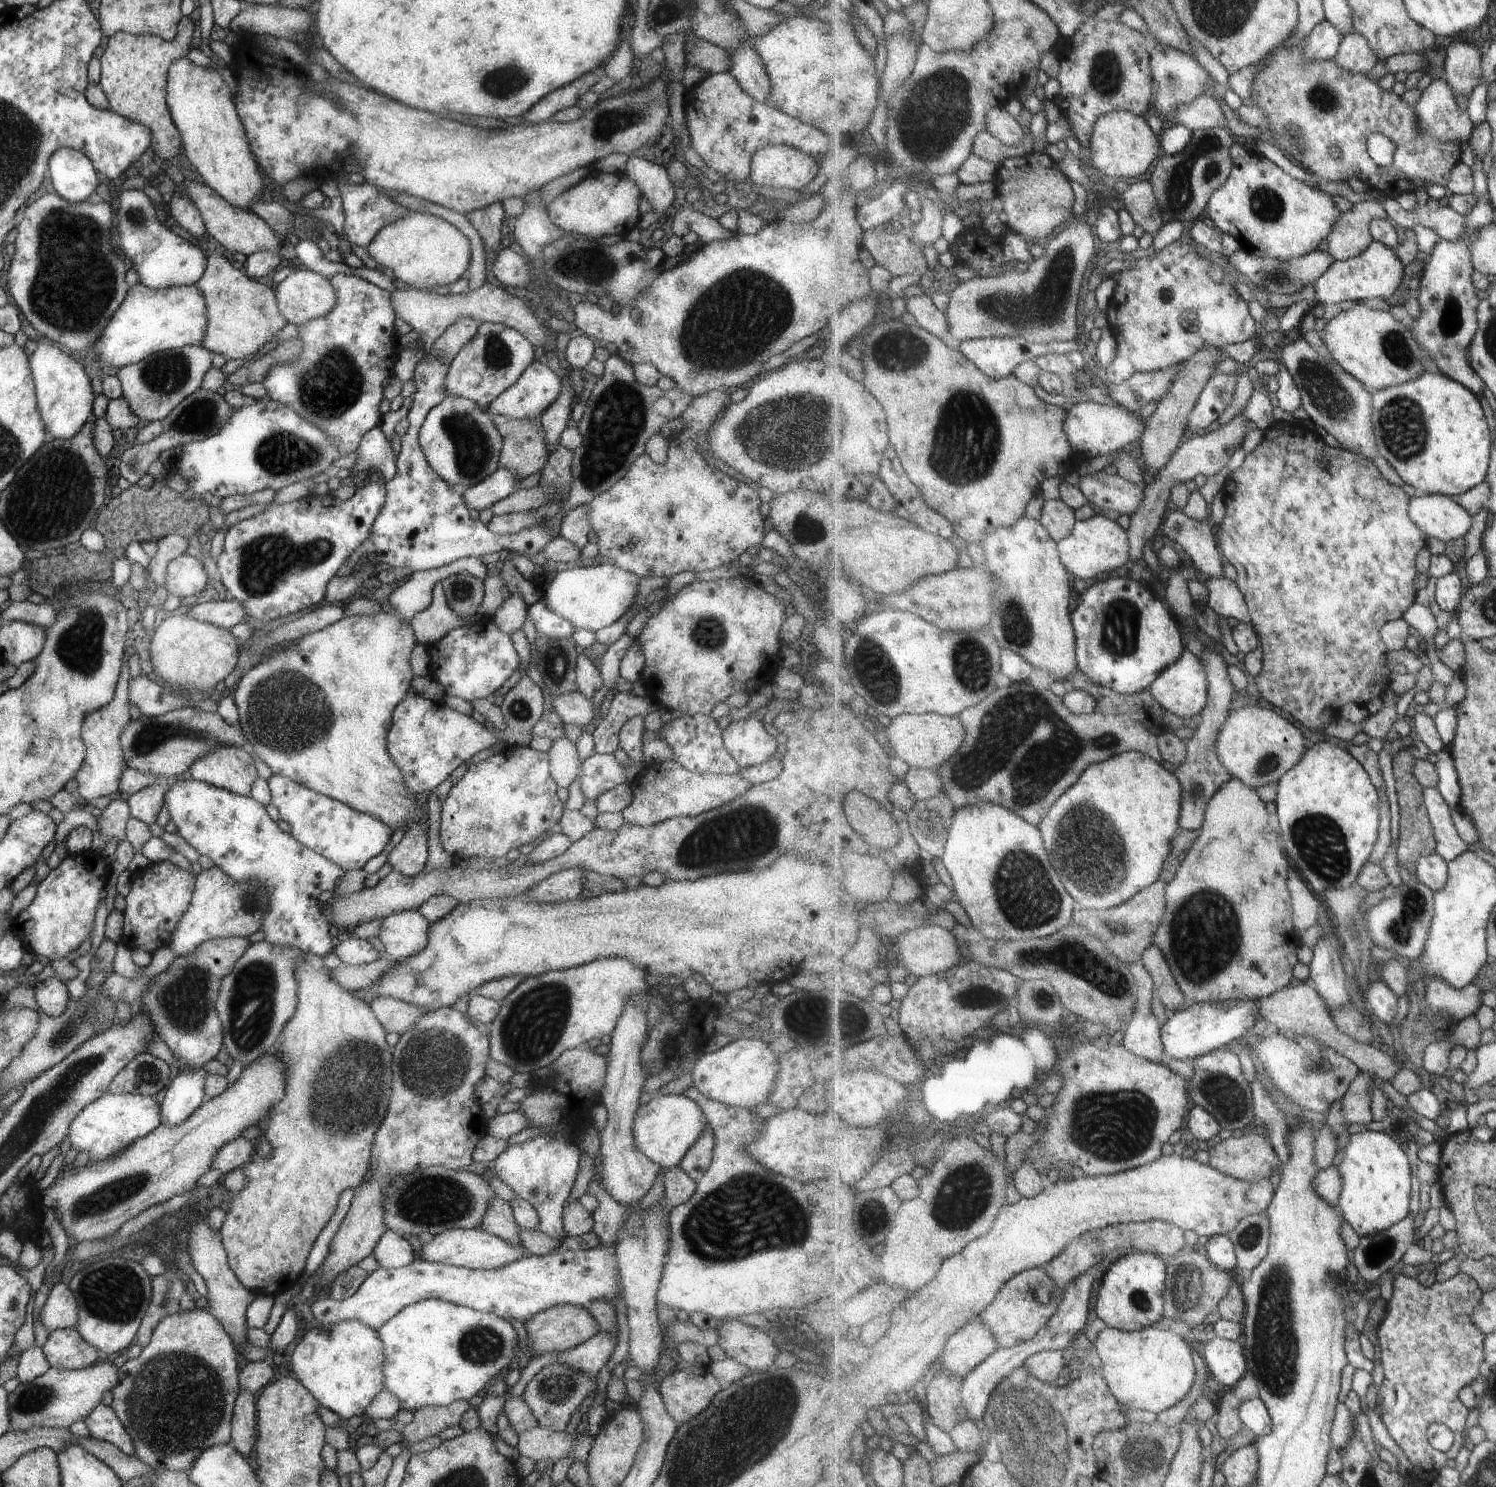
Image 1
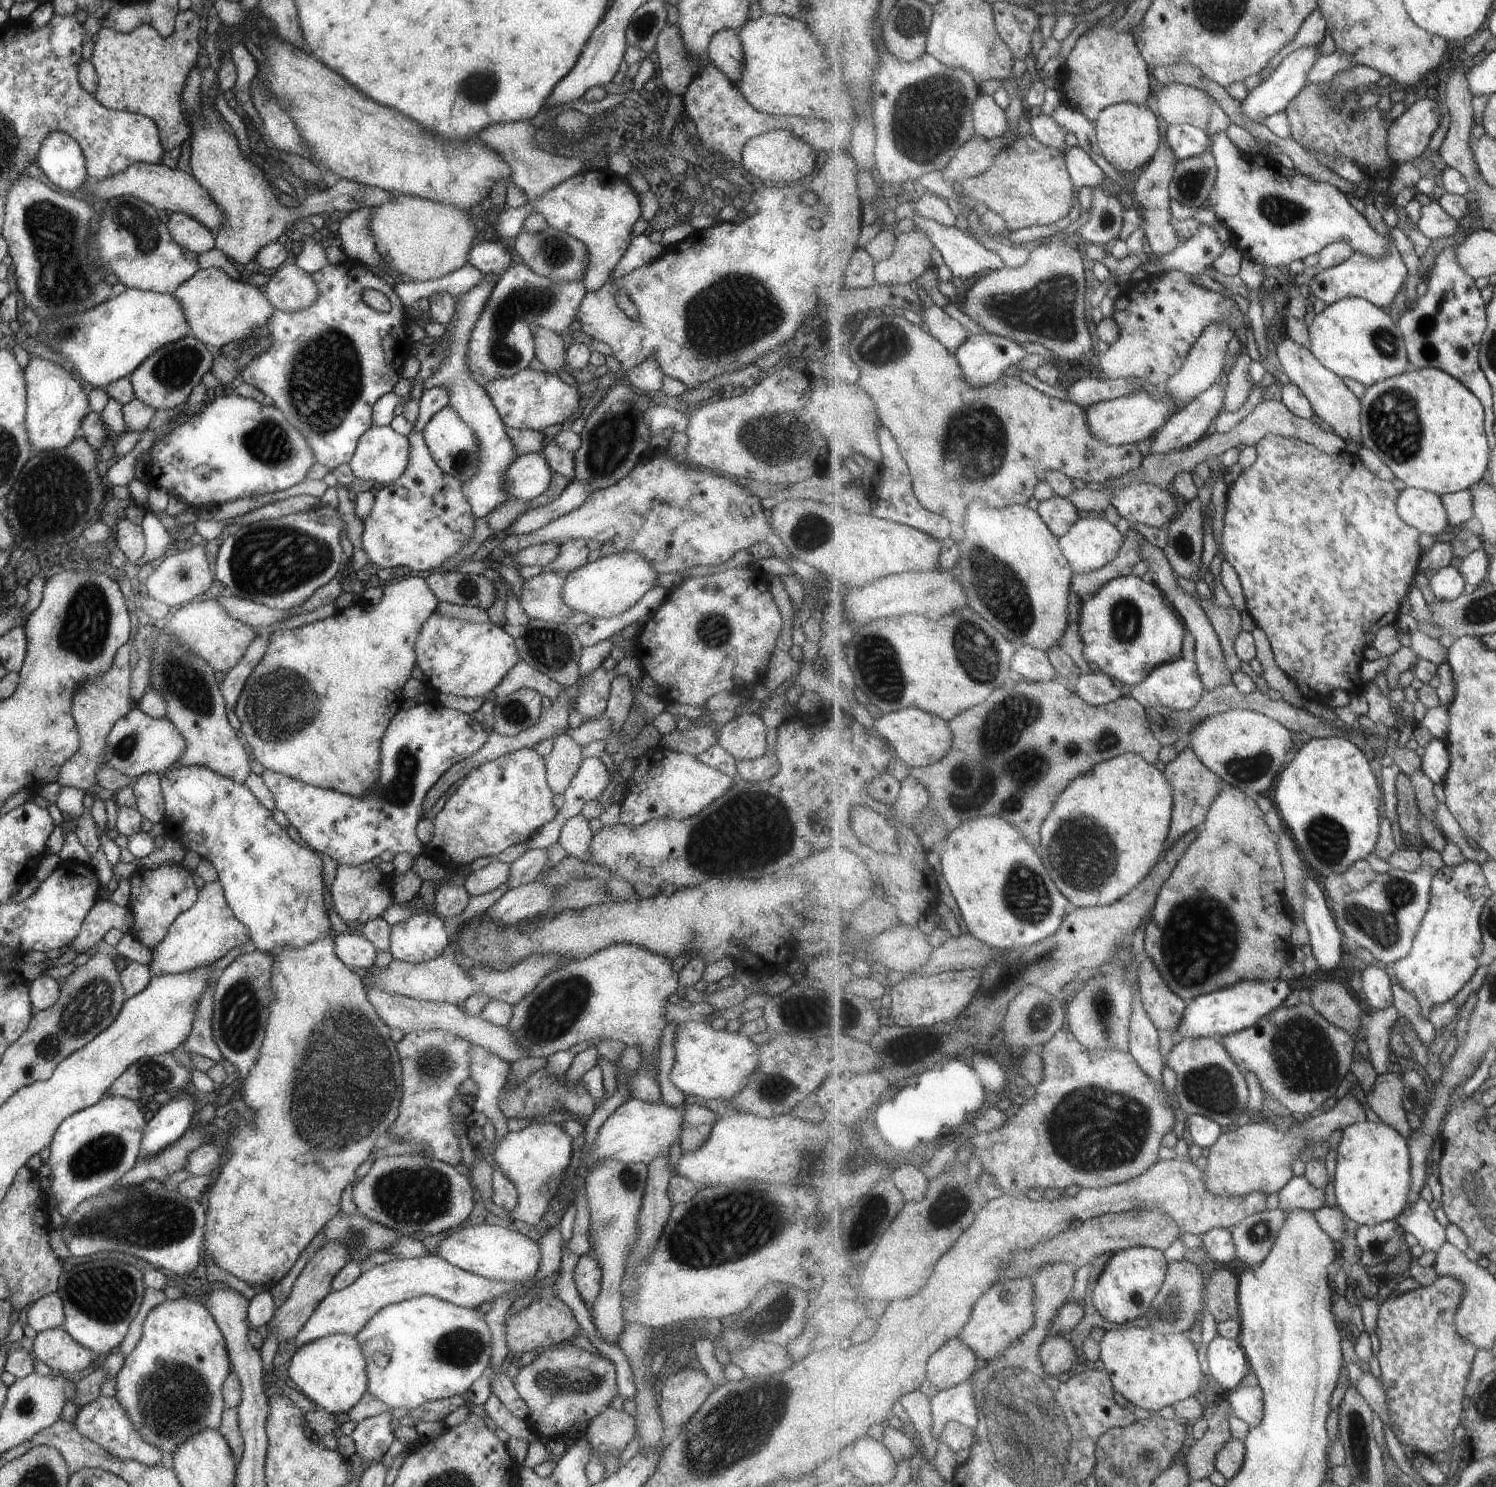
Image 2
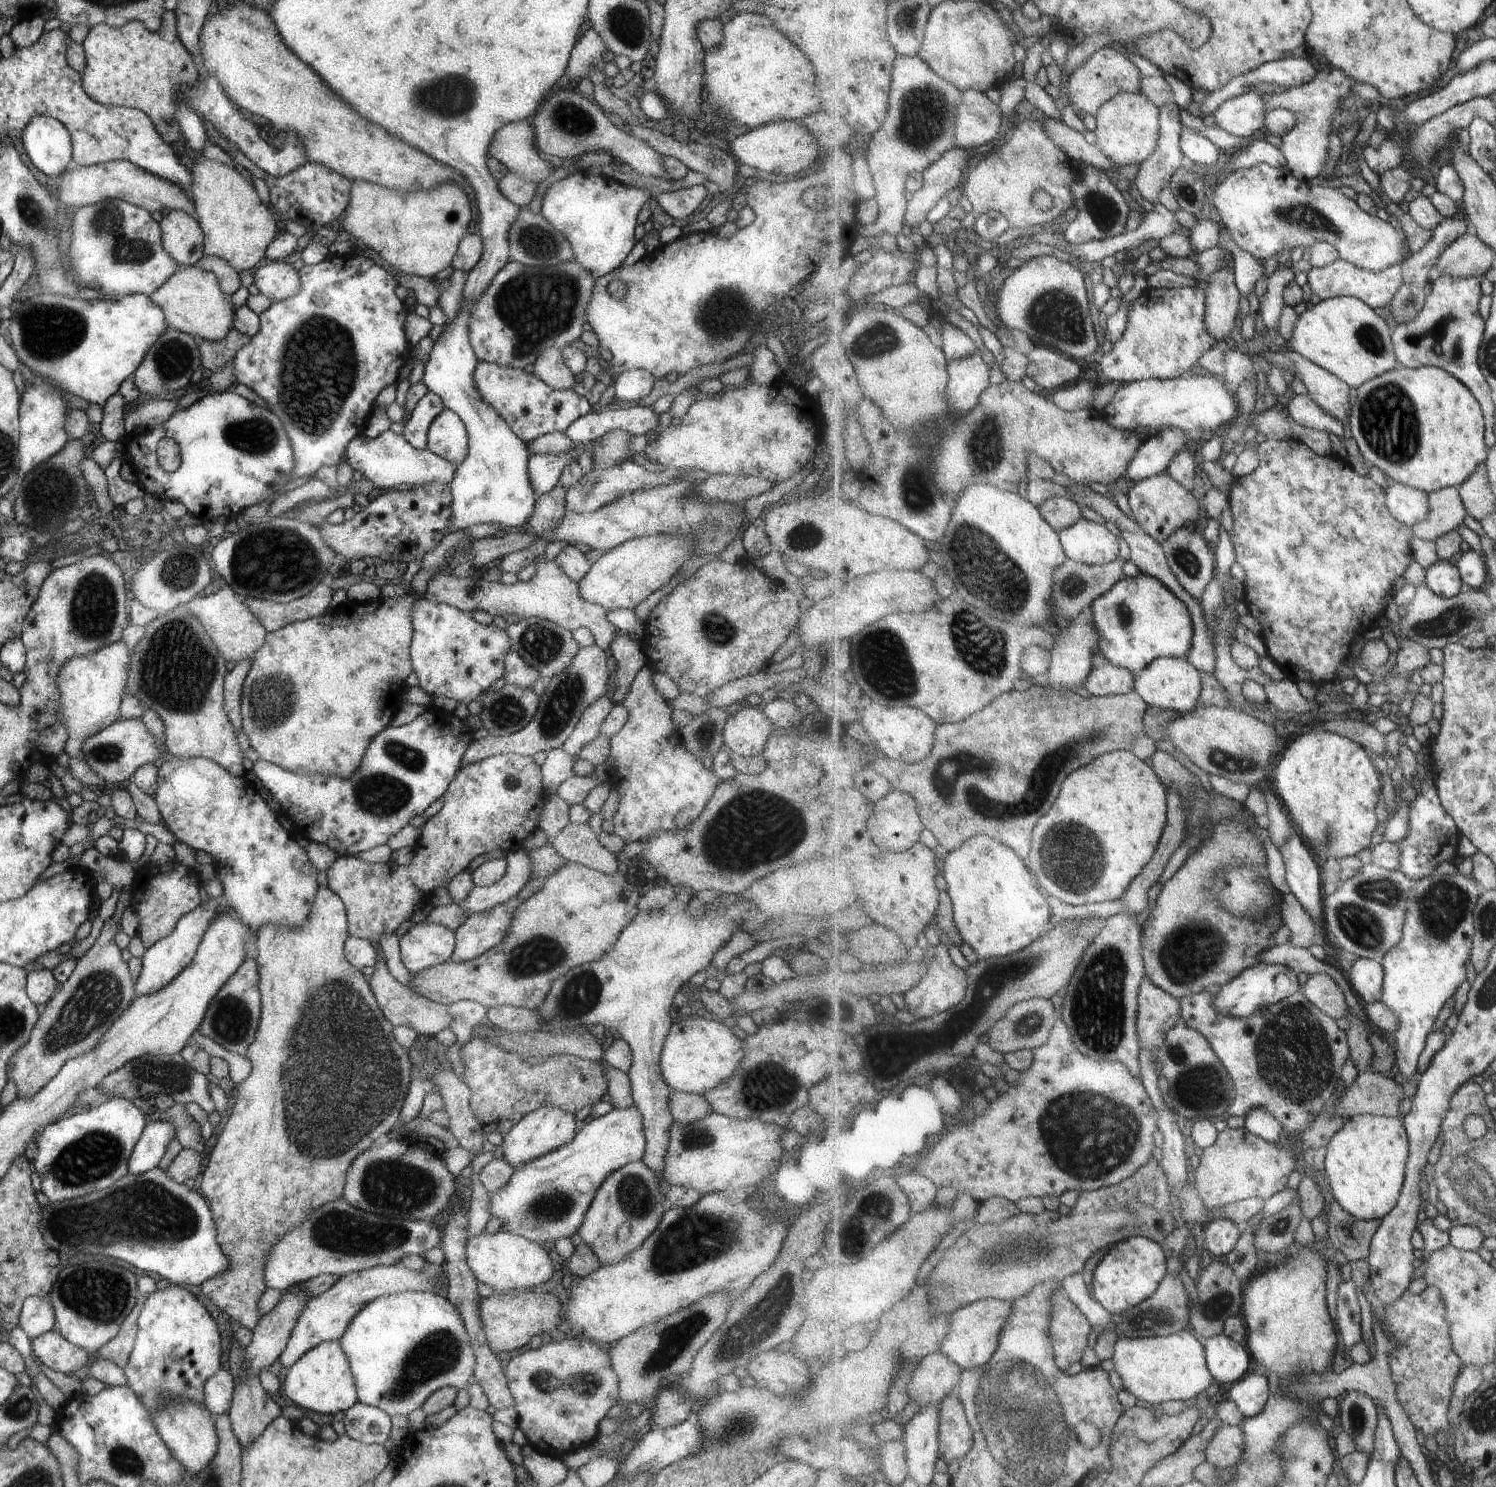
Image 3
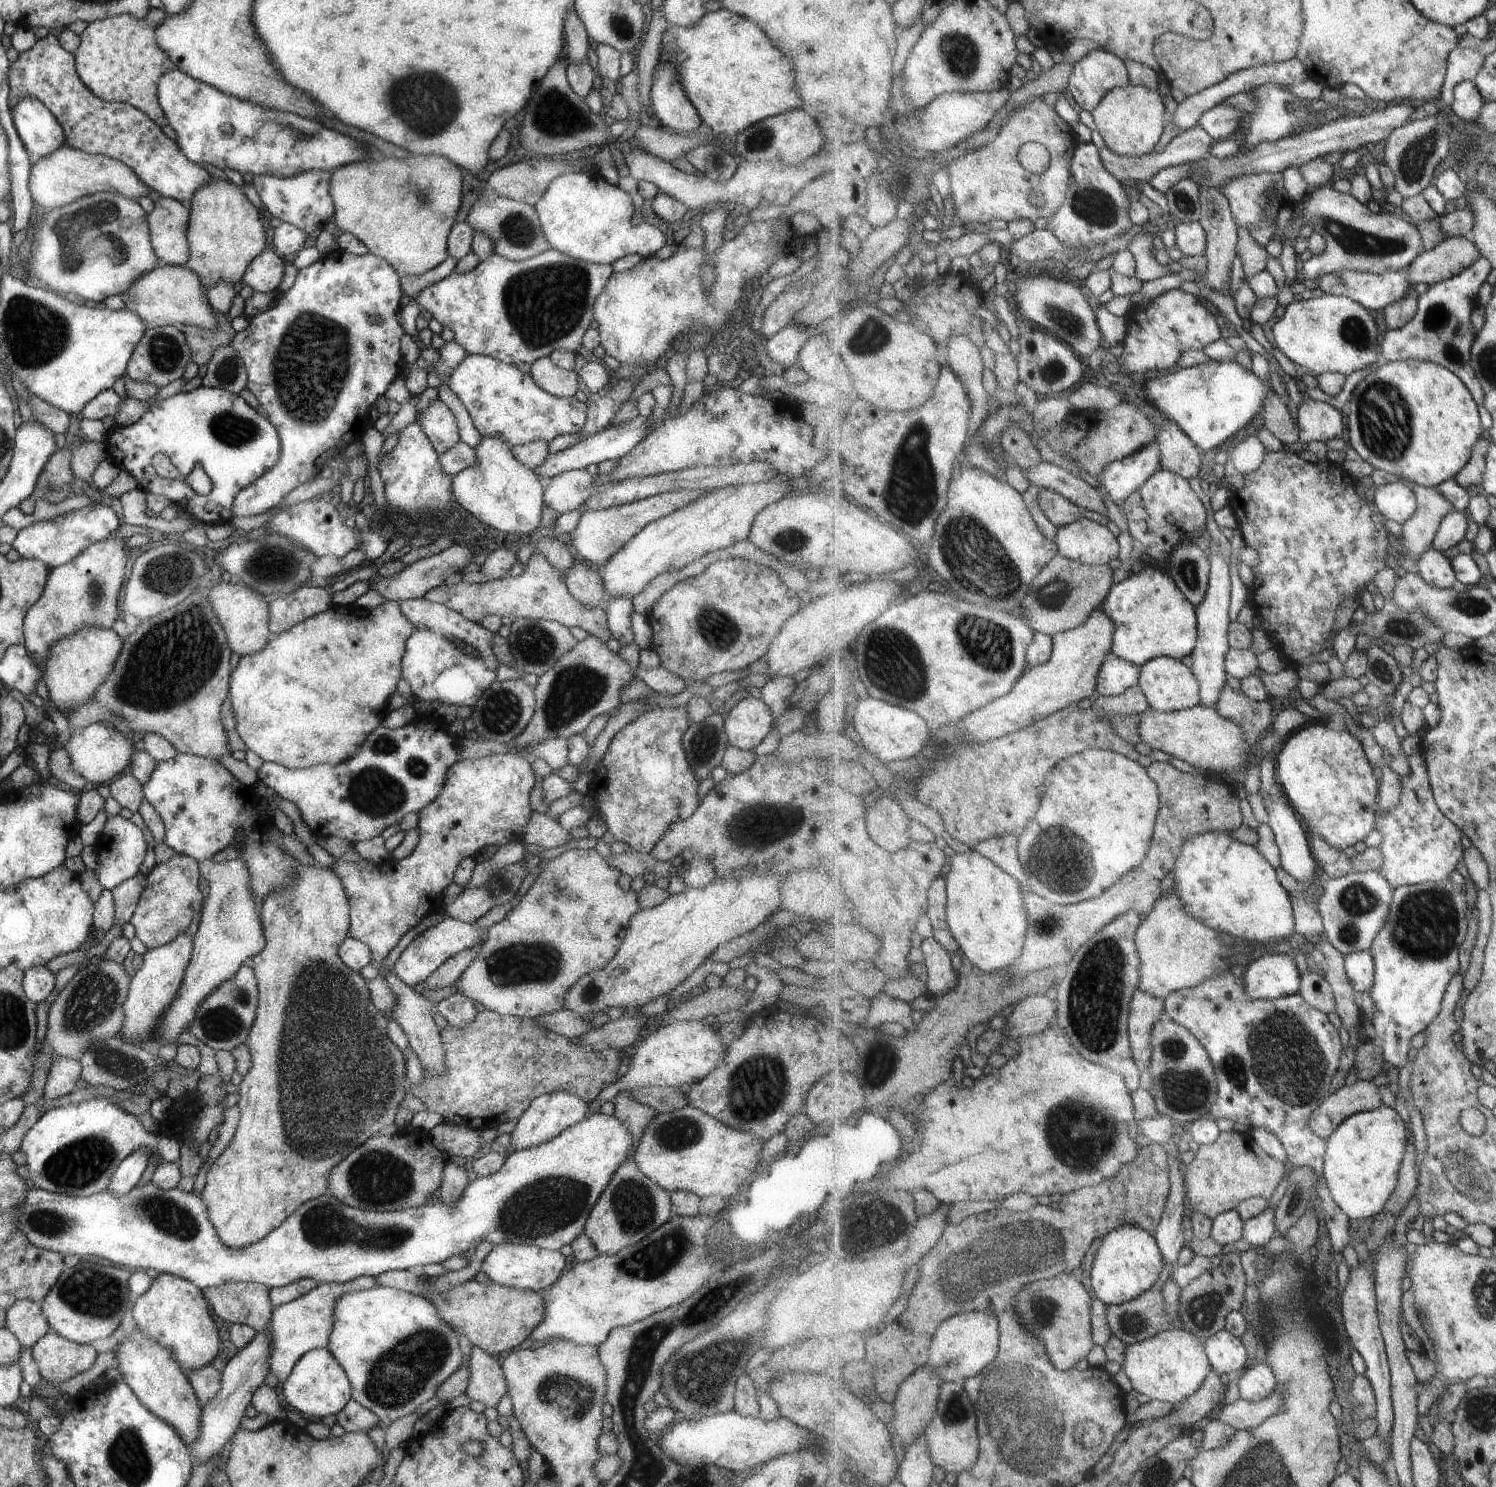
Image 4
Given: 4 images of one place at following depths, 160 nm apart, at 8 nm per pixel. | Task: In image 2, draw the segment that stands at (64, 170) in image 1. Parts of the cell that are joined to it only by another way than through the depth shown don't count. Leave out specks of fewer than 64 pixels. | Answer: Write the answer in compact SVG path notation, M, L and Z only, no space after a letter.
M51 131L41 141L34 160L48 180L62 191L82 188L86 179L84 156L68 134Z

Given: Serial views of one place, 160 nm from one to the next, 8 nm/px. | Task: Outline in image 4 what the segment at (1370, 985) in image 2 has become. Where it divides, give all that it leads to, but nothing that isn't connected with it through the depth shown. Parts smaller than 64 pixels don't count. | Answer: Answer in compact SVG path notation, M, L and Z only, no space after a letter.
M1370 951L1345 957L1346 973L1357 993L1369 992L1375 984L1376 966Z

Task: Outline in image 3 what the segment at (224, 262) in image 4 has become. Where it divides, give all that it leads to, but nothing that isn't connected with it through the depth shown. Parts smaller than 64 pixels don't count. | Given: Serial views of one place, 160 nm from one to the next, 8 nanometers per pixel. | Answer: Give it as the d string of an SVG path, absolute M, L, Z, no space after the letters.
M200 155L190 168L187 192L194 204L194 216L203 233L202 254L226 260L233 270L255 266L264 257L267 245L280 230L280 220L263 205L251 180L247 181L235 167Z

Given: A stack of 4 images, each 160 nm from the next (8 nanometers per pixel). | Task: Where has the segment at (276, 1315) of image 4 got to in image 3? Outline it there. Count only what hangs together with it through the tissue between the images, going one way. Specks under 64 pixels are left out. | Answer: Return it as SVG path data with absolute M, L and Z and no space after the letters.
M400 1261L390 1265L377 1265L368 1269L341 1275L325 1292L309 1298L298 1314L295 1326L290 1332L285 1348L278 1356L282 1366L289 1368L304 1352L323 1341L338 1341L354 1314L361 1310L365 1303L381 1295L421 1291L435 1293L442 1282L443 1268L435 1263L425 1263L420 1270L404 1267Z

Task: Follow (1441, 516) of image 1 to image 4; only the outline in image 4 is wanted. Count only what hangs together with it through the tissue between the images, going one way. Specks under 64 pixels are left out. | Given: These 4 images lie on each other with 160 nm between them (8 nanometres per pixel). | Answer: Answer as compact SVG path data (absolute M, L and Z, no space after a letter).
M1399 481L1372 488L1370 494L1380 513L1401 525L1404 525L1418 509L1415 492Z

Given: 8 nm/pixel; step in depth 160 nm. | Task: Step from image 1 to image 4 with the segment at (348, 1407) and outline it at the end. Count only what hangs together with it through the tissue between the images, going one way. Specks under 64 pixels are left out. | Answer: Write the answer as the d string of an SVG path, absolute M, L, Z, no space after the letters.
M325 1347L311 1349L301 1355L287 1378L282 1382L281 1394L287 1406L307 1414L309 1418L323 1418L327 1414L336 1415L351 1399L350 1382L341 1365L329 1354Z

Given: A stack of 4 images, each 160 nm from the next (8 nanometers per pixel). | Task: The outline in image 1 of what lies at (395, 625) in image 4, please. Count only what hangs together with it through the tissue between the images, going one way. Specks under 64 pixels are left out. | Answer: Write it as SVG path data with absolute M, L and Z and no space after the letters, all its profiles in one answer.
M463 557L434 569L412 571L412 573L403 581L403 584L395 588L389 595L388 602L390 603L391 608L393 608L391 613L380 610L378 614L370 616L351 615L344 616L344 618L341 617L338 621L323 627L317 632L303 635L299 639L293 641L290 646L283 651L279 651L272 657L269 657L266 661L245 671L236 682L234 690L230 692L230 695L238 710L238 726L248 743L248 750L253 750L258 758L270 768L273 775L287 777L289 780L307 787L309 790L314 790L326 797L345 803L347 807L352 808L357 812L371 815L373 818L385 823L393 832L401 827L406 828L407 830L409 825L416 821L422 821L427 824L427 817L430 813L427 812L423 805L421 806L417 804L413 793L408 793L406 791L406 788L402 783L401 773L387 752L386 734L390 727L390 722L392 721L392 710L394 709L394 706L397 706L398 702L401 702L401 699L408 695L407 690L409 690L410 682L413 678L412 670L410 669L409 655L411 650L413 650L415 640L409 624L409 619L416 612L427 608L427 606L431 604L432 586L436 582L440 582L441 579L459 572L474 576L481 582L487 577L485 575L485 567L477 557Z

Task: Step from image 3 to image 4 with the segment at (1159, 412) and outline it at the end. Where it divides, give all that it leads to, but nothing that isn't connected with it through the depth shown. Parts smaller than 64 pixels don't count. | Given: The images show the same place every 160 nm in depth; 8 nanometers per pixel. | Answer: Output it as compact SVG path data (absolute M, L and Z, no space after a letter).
M1209 359L1196 367L1186 367L1154 379L1149 379L1144 385L1144 399L1166 419L1175 421L1188 435L1204 450L1223 449L1223 442L1235 436L1241 428L1245 428L1257 414L1262 414L1264 402L1273 388L1268 386L1252 370L1247 371L1241 364L1234 360L1228 363L1217 362Z

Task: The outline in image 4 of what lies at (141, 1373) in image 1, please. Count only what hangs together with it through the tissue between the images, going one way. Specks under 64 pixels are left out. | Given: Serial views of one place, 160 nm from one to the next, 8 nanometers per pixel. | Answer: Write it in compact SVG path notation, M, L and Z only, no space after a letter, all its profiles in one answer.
M159 1274L152 1280L151 1286L136 1298L129 1313L136 1328L166 1348L186 1375L189 1371L210 1363L219 1348L217 1328L209 1315L207 1304L201 1289L191 1282L170 1274Z

